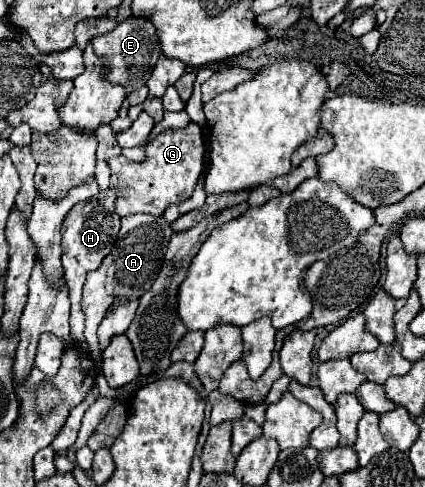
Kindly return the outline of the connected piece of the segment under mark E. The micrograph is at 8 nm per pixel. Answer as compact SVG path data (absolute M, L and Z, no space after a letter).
M129 17L127 21L117 25L111 33L95 37L91 41L91 45L93 45L93 51L97 53L97 57L105 59L105 63L103 63L105 69L107 69L105 79L109 83L123 85L127 95L147 83L147 79L151 77L151 71L155 69L155 63L161 55L159 53L159 41L155 37L155 27L151 25L149 19Z

